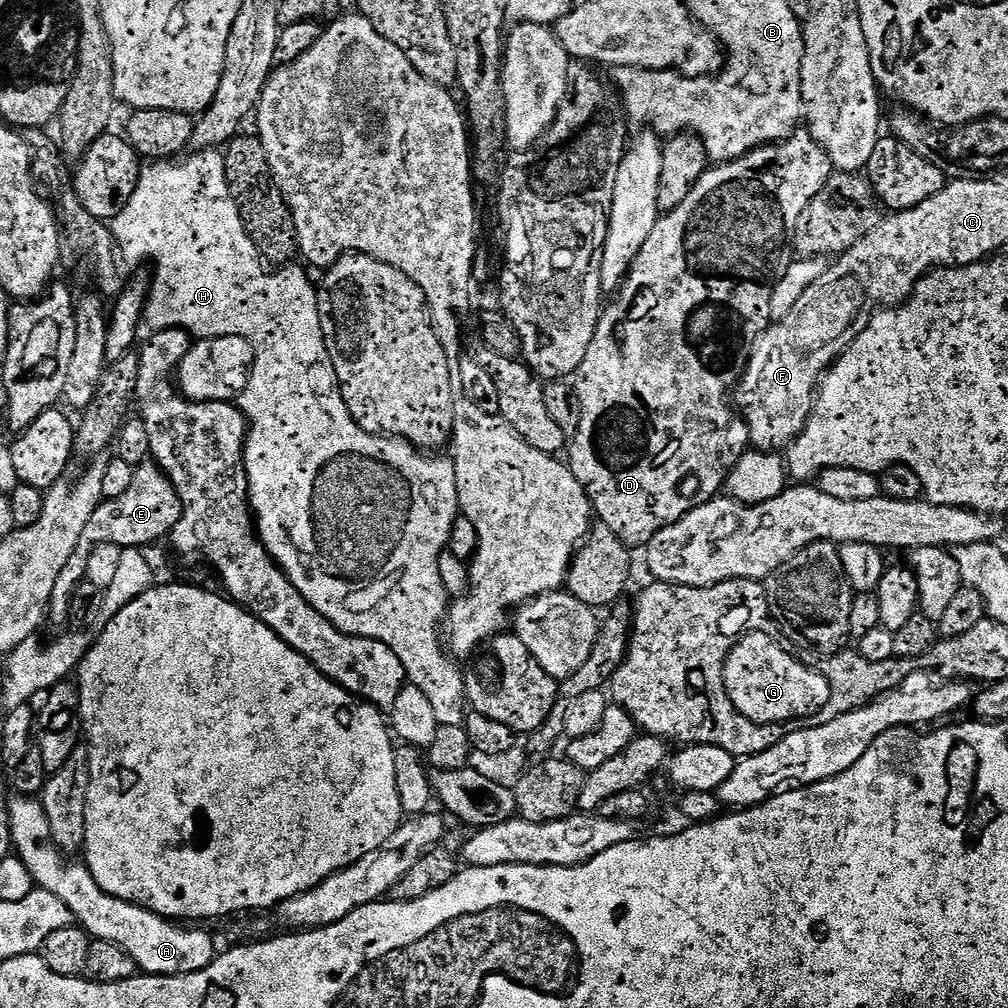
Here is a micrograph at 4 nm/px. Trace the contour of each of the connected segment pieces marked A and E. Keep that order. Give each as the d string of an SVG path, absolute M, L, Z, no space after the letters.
M17 795L15 799L11 801L8 805L8 813L10 814L10 826L12 827L12 847L14 849L15 855L24 863L26 870L32 875L32 882L36 888L45 888L50 894L54 894L54 898L62 898L62 902L66 902L66 906L69 910L72 911L72 919L75 921L79 927L83 928L84 931L88 933L92 940L105 940L106 942L114 942L114 946L118 946L124 953L131 958L132 961L136 963L137 969L141 973L150 975L150 976L185 976L186 974L194 974L198 970L202 970L206 966L210 966L213 960L216 959L218 953L216 950L216 942L213 936L213 933L203 932L203 927L200 926L185 926L180 922L173 922L168 919L166 916L159 916L154 914L150 910L145 908L139 908L137 904L131 904L125 900L119 900L114 898L110 894L106 894L103 890L100 889L98 884L94 882L94 878L90 874L87 864L81 862L79 859L76 860L67 860L62 853L59 852L57 845L52 841L52 831L48 825L48 819L46 818L46 810L44 809L43 804L40 803L39 799L33 798L31 796L21 796Z
M145 462L135 469L133 481L126 494L113 500L104 500L90 514L90 522L86 522L86 530L82 530L82 538L78 538L78 546L72 551L55 573L52 584L52 596L47 597L48 616L56 624L64 624L68 620L68 611L72 608L72 595L76 587L87 577L87 559L96 546L112 543L120 549L143 549L144 544L152 544L171 533L172 528L180 521L180 499L174 486L166 478L166 474L154 462Z

